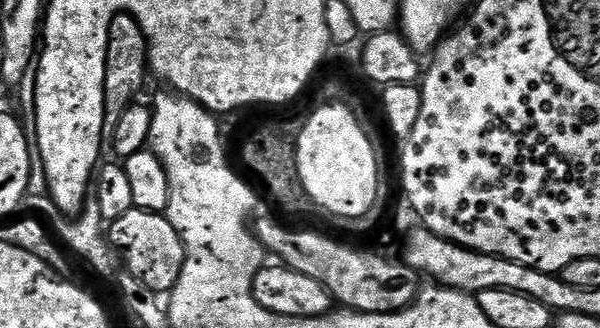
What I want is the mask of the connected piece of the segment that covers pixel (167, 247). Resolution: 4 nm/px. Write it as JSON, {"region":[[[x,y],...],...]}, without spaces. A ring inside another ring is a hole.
{"region":[[[137,209],[124,213],[124,217],[109,224],[108,239],[133,277],[139,278],[148,289],[157,293],[173,291],[184,269],[185,247],[165,214]]]}

